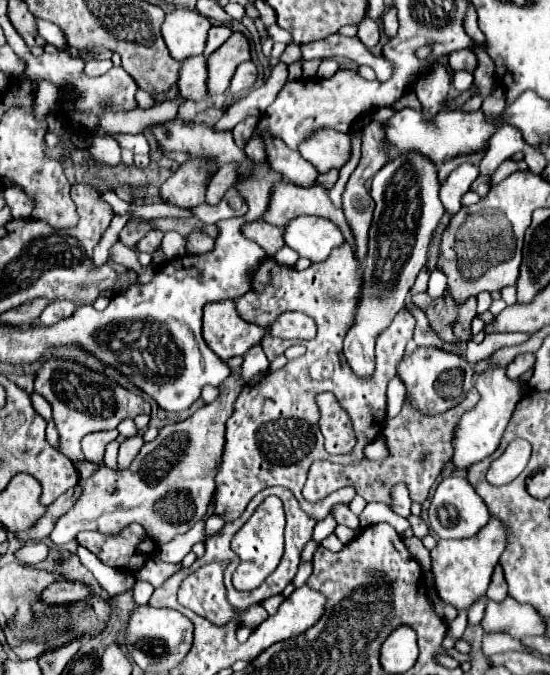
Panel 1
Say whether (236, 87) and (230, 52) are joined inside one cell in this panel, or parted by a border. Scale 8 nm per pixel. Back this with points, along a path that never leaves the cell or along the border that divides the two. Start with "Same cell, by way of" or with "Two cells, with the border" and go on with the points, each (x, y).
Two cells, with the border (228, 90), (230, 82), (234, 77), (236, 68), (238, 68), (238, 66), (242, 62), (251, 61), (253, 59)

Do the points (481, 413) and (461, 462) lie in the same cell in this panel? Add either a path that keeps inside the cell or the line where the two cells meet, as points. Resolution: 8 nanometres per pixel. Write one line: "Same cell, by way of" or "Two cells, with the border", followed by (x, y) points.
Same cell, by way of (467, 436)

